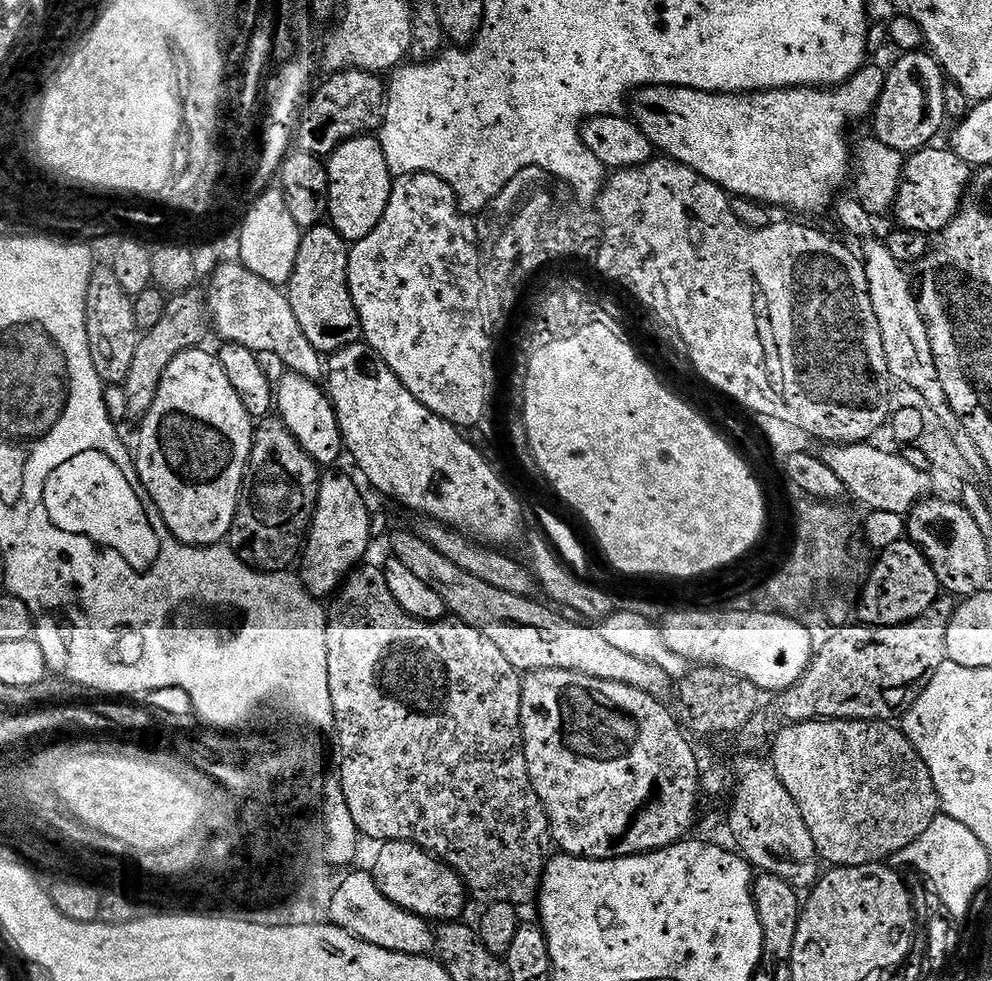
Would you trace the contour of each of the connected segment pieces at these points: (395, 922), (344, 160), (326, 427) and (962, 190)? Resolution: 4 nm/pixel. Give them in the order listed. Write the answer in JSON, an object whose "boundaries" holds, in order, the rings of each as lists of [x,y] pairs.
{"boundaries":[[[[354,870],[350,875],[343,877],[335,885],[335,892],[327,904],[331,907],[330,916],[336,916],[336,921],[340,920],[337,926],[357,936],[359,940],[382,946],[382,950],[398,954],[433,955],[432,947],[436,944],[436,936],[432,933],[433,925],[418,914],[390,902],[390,898],[382,894],[371,871]]],[[[365,134],[340,144],[327,157],[328,181],[328,220],[344,240],[355,242],[366,238],[370,230],[382,222],[392,194],[393,174],[386,162],[379,139],[375,135]]],[[[289,371],[275,385],[274,408],[279,419],[294,434],[294,438],[310,454],[310,458],[321,466],[332,466],[339,458],[340,452],[345,451],[344,435],[340,433],[340,423],[336,417],[336,410],[332,407],[332,401],[325,389],[315,380],[307,380],[305,376],[299,376],[297,372]]],[[[929,146],[913,152],[904,165],[904,179],[900,182],[900,195],[894,205],[894,216],[912,234],[940,232],[950,226],[960,212],[960,206],[968,195],[968,185],[974,179],[972,165],[962,162],[951,147]]]]}

